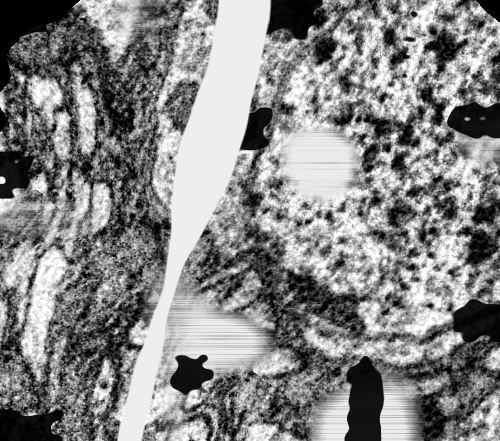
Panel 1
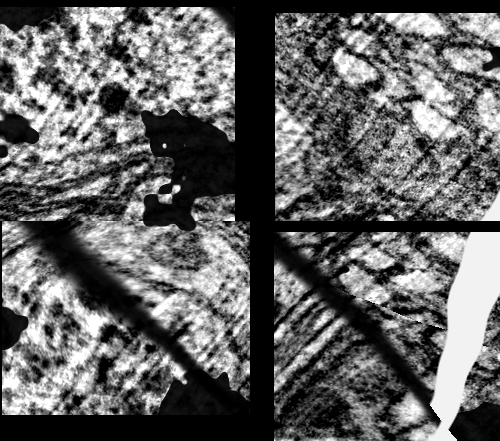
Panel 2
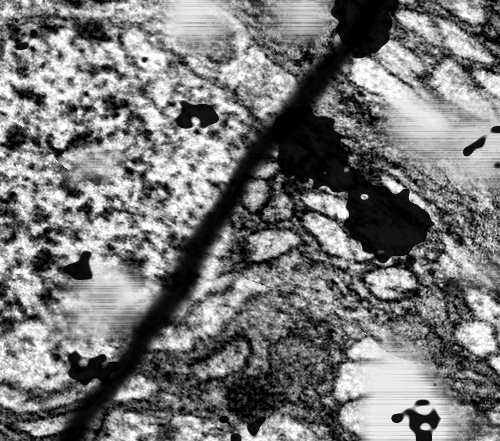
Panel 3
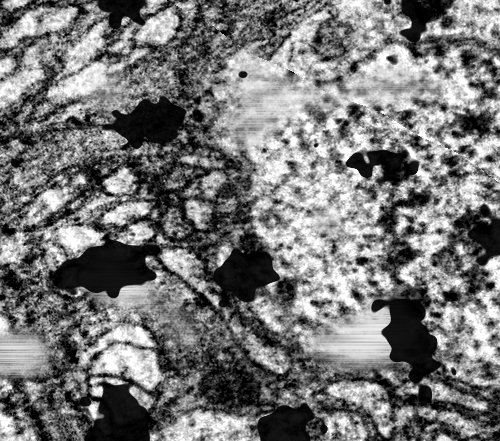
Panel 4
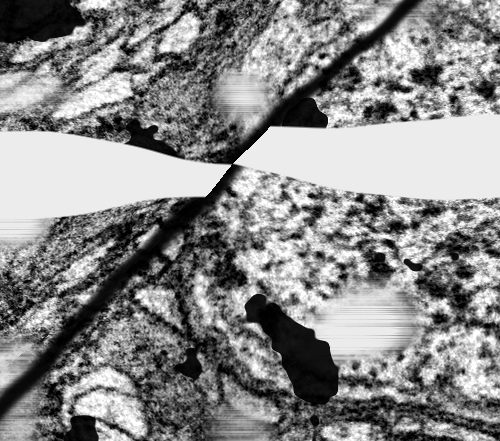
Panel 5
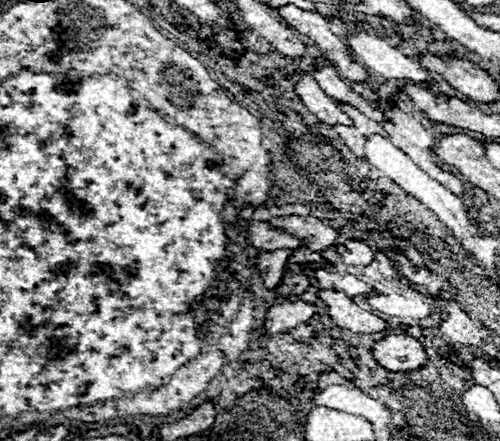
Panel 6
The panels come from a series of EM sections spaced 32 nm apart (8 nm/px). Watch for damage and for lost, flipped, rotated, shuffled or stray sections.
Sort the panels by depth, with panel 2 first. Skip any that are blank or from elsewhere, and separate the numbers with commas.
2, 4, 5, 3, 1, 6

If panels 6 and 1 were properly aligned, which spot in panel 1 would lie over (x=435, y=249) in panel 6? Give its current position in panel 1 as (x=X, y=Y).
(x=73, y=380)

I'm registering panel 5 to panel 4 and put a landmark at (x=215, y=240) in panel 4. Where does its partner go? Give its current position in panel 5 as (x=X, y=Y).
(x=193, y=269)

